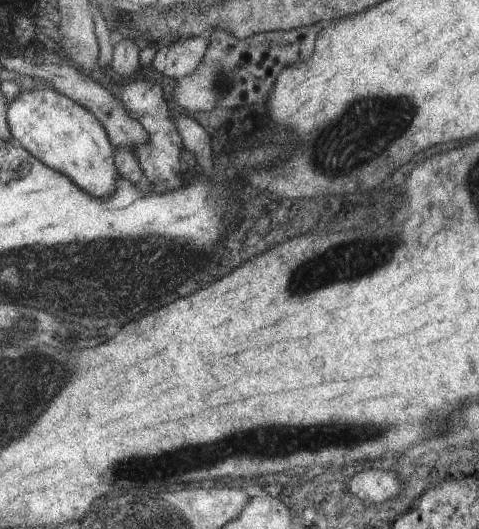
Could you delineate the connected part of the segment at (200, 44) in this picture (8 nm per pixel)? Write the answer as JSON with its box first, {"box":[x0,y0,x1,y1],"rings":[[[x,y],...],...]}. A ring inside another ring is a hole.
{"box":[151,34,209,78],"rings":[[[199,34],[189,36],[187,40],[177,40],[173,44],[162,45],[157,49],[151,68],[162,76],[181,78],[185,74],[195,72],[207,48],[209,48],[209,39],[201,38]]]}

